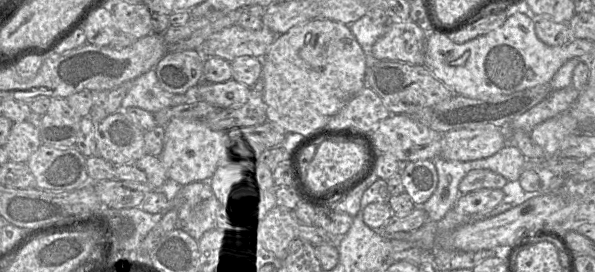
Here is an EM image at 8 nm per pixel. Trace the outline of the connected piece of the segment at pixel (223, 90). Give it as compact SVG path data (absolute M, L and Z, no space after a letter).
M233 79L222 83L200 84L201 100L218 109L242 106L249 99L251 90L252 87Z

